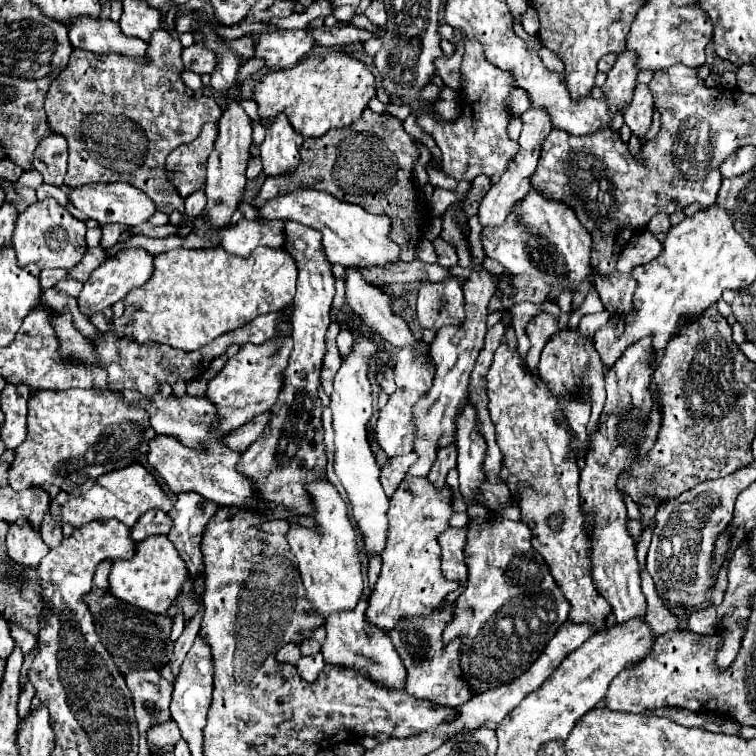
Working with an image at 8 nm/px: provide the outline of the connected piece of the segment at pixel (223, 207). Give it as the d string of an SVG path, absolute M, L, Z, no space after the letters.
M240 95L228 101L220 121L218 121L218 139L216 147L208 159L208 177L206 177L206 187L204 193L208 197L206 203L206 219L212 225L226 225L236 209L236 205L242 199L244 185L246 185L246 163L248 163L248 149L252 143L252 121L246 115L246 111L240 105Z

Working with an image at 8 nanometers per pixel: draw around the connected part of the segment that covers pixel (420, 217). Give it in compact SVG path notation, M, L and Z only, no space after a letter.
M366 109L354 125L332 129L330 133L314 139L304 139L300 145L300 165L288 177L266 177L254 207L274 195L288 193L294 187L312 187L328 191L340 201L362 205L368 213L384 213L392 217L392 241L400 245L402 261L412 261L416 247L430 221L430 207L422 199L422 189L412 179L414 163L420 157L418 141L408 135L402 121Z

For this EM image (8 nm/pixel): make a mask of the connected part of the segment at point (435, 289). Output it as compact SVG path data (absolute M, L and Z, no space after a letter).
M458 281L422 283L418 291L418 321L422 329L438 331L446 325L462 325L464 317L464 293Z

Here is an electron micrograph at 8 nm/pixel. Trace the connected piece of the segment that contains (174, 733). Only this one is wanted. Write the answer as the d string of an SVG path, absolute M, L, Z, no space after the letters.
M174 719L166 721L164 725L152 725L148 729L148 745L152 747L152 753L160 755L164 751L164 747L168 745L176 745L180 741L180 733L178 733L178 725L174 725Z

